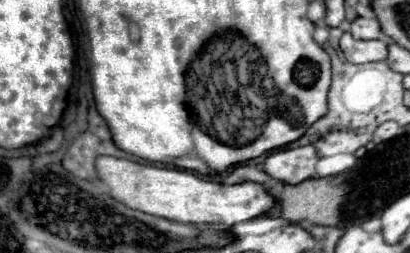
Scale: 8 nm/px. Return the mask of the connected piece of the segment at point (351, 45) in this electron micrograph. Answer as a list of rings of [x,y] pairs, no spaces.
[[[349,32],[341,38],[341,50],[345,58],[353,64],[379,62],[387,58],[387,42],[385,40],[355,40]]]

